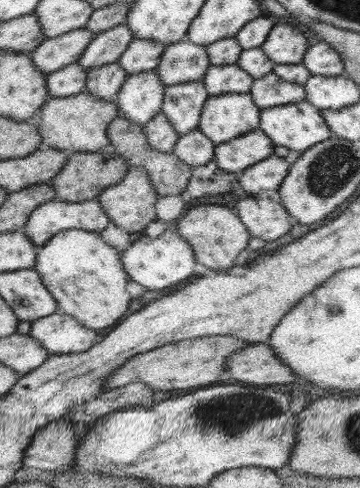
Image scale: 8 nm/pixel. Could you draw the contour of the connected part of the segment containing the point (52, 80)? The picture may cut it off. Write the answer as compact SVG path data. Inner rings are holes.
M76 62L47 75L46 89L48 95L60 98L85 91L86 72Z

